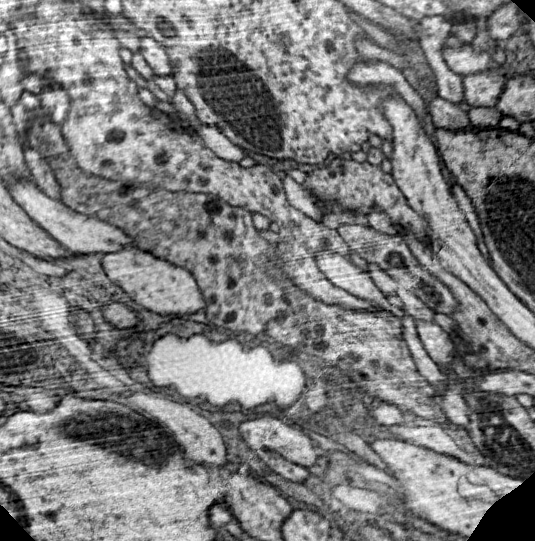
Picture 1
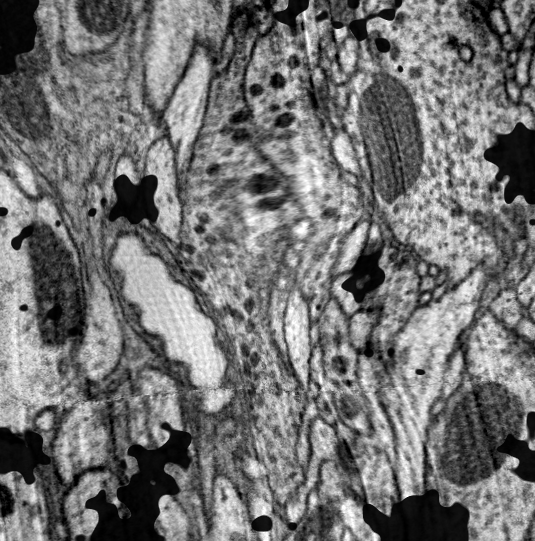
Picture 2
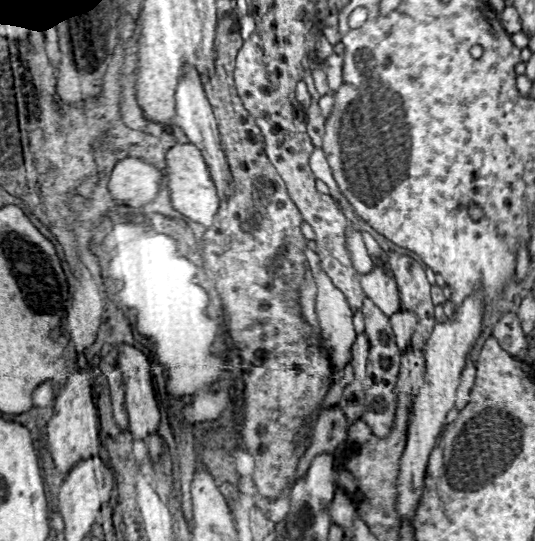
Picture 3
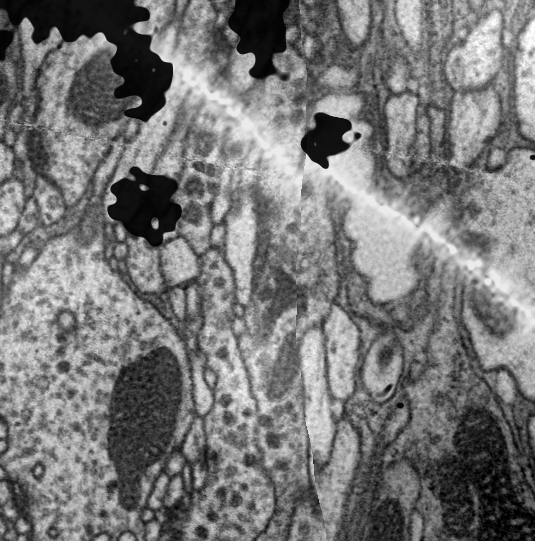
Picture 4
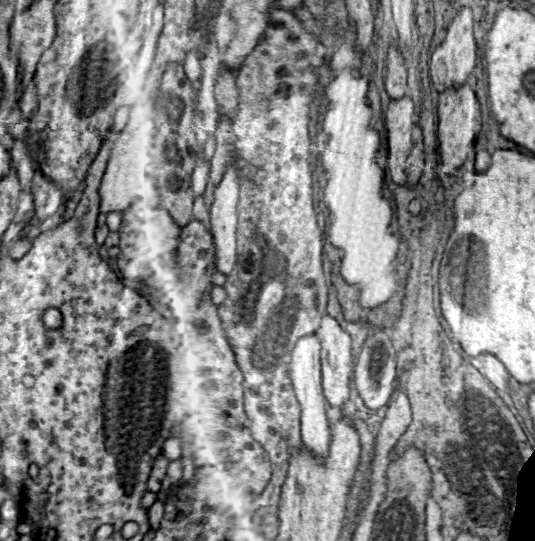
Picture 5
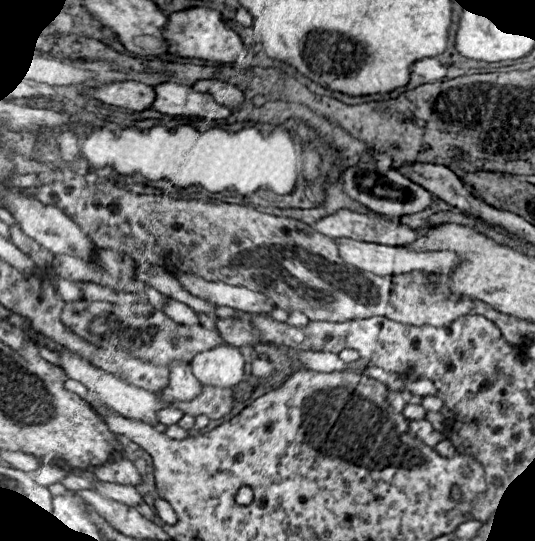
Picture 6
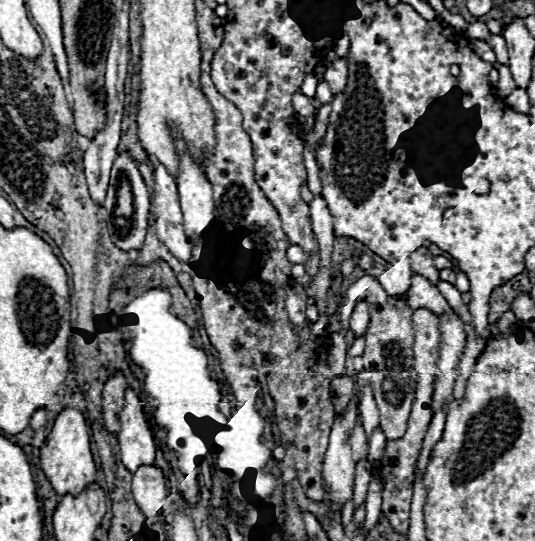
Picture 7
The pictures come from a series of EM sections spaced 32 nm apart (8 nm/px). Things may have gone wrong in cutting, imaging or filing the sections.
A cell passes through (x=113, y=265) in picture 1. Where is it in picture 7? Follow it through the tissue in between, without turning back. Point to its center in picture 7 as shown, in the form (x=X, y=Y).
(x=169, y=215)

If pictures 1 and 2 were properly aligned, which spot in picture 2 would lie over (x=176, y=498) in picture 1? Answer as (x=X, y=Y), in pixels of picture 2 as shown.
(x=31, y=378)

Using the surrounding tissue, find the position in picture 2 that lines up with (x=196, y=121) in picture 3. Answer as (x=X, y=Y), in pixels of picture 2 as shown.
(x=182, y=119)

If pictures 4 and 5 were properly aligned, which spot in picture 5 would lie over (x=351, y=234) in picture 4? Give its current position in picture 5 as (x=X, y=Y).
(x=337, y=242)

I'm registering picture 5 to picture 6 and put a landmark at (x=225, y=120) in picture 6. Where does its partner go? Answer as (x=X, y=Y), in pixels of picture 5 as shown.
(x=392, y=179)

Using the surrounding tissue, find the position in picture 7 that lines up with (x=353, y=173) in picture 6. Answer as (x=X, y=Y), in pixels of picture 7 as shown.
(x=121, y=238)

